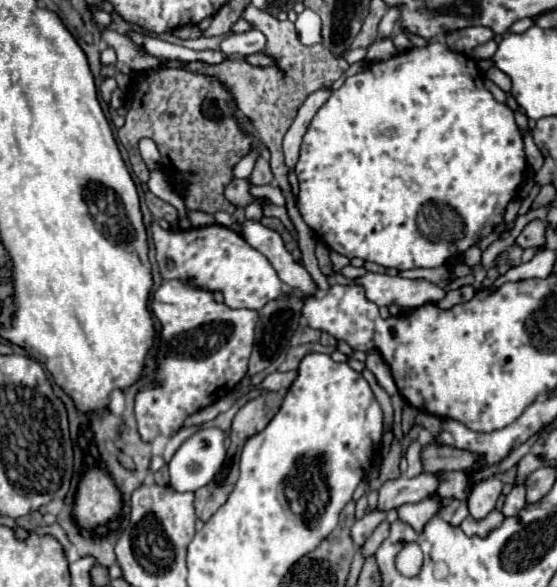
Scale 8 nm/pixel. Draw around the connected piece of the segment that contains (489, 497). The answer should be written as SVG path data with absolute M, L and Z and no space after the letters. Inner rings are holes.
M496 477L482 479L474 483L470 495L468 495L468 511L474 519L486 517L496 507L496 499L502 493L502 483Z

